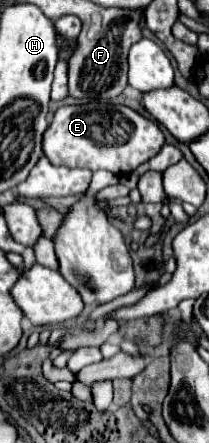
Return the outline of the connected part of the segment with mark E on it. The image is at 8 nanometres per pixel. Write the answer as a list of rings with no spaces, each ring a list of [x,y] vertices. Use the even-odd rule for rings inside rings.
[[[99,101],[59,107],[43,135],[43,151],[53,165],[71,169],[81,167],[89,171],[105,169],[115,175],[135,171],[141,163],[155,157],[163,145],[165,135],[157,123],[145,119],[125,105]]]

